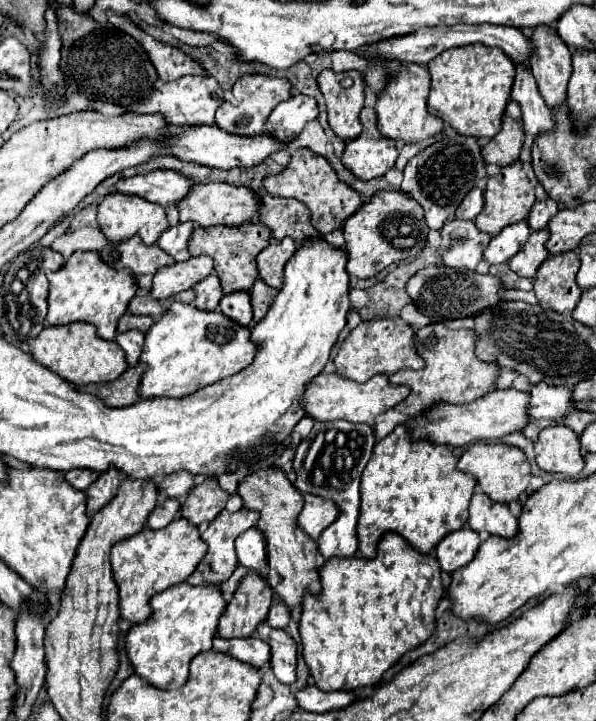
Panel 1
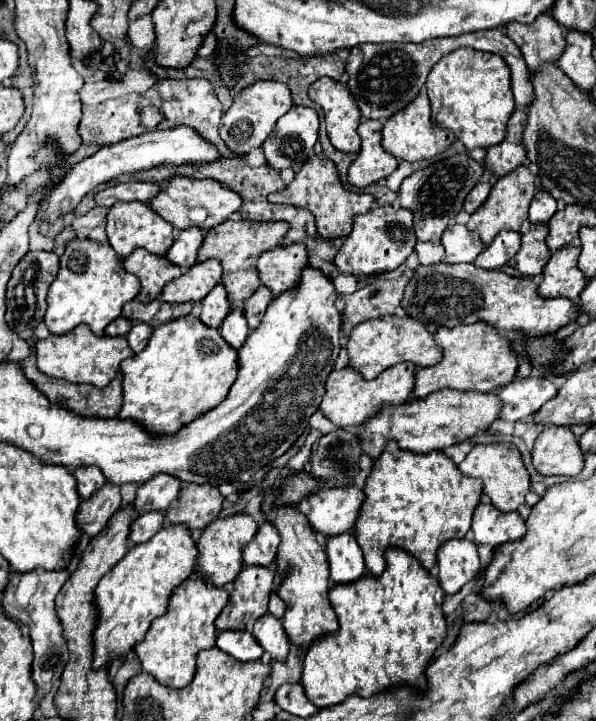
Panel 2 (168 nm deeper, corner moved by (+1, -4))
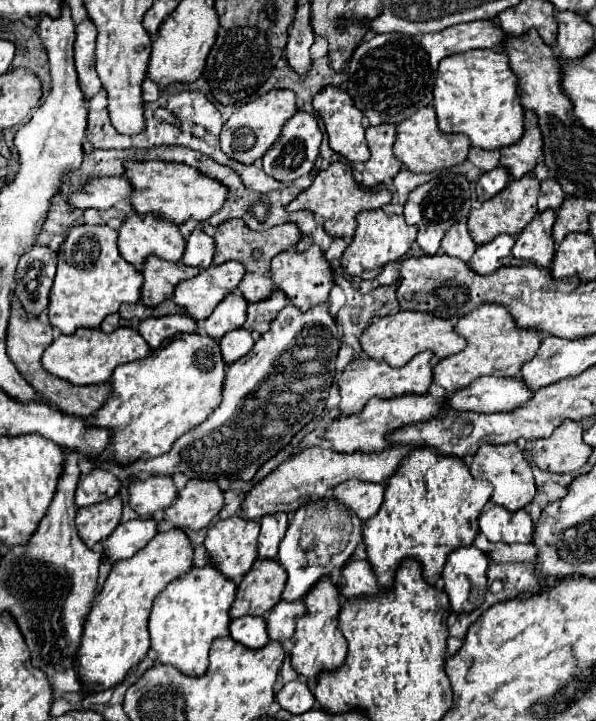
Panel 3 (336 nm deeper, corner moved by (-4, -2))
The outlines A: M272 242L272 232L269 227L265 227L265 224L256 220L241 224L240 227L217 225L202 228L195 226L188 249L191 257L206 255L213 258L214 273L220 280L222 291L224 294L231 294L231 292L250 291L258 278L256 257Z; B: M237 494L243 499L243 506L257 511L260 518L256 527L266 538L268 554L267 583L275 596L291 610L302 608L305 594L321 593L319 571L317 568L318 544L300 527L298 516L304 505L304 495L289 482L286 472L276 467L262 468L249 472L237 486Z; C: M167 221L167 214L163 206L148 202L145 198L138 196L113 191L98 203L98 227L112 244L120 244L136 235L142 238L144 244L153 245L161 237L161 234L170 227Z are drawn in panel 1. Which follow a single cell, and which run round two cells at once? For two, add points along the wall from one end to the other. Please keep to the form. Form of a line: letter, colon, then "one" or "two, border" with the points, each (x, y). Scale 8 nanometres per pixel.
A: one
B: one
C: one

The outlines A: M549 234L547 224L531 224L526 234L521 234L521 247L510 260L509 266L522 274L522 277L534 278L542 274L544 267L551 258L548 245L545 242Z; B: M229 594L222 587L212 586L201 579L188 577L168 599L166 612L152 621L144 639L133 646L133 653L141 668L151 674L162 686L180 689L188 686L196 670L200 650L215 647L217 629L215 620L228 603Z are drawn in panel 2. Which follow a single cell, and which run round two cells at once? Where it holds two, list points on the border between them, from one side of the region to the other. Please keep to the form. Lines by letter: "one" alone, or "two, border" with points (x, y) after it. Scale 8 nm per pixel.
A: one
B: one

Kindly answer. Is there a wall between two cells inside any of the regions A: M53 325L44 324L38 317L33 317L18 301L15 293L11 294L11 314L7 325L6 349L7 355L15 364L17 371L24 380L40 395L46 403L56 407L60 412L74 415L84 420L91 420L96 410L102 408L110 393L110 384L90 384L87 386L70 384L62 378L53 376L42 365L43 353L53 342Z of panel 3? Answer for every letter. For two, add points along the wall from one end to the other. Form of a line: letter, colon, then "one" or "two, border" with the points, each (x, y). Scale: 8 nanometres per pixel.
A: one

